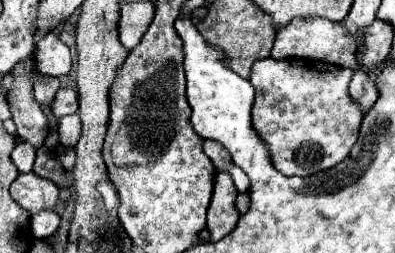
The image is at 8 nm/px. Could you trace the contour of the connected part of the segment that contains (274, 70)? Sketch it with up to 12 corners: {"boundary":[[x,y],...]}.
{"boundary":[[252,65],[252,125],[282,175],[334,167],[362,111],[352,69]]}

